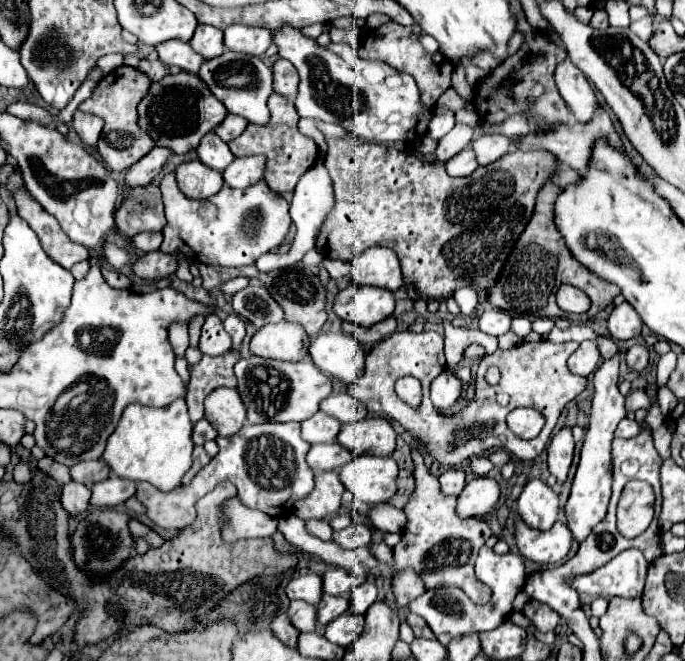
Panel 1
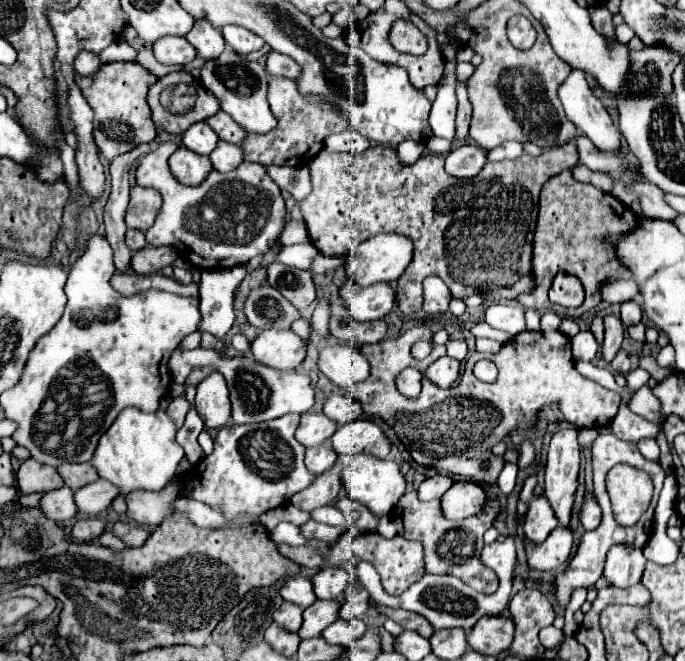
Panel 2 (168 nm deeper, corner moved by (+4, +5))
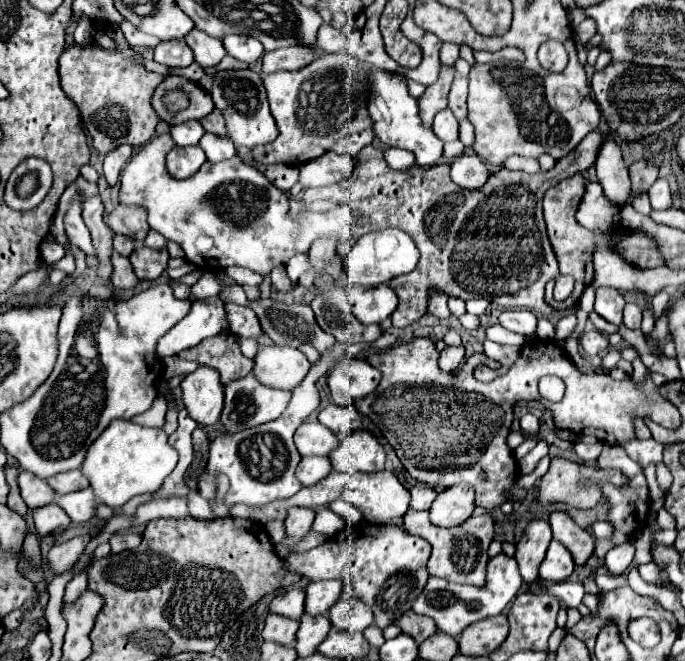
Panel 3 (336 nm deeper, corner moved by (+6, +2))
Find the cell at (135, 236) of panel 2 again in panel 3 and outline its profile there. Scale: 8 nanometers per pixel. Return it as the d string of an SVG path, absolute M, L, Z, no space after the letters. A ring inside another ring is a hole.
M115 235L115 237L113 237L113 249L115 249L119 255L129 257L129 255L131 255L131 251L133 251L133 247L135 247L133 239L123 237L123 235Z

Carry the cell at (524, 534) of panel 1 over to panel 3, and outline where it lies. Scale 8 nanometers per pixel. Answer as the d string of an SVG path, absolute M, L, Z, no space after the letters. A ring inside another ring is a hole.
M551 541L545 561L539 567L539 579L547 583L559 583L565 581L573 573L573 569L575 563L571 553L559 541Z

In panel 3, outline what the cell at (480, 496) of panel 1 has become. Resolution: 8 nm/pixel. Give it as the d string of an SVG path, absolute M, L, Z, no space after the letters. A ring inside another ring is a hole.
M467 483L445 489L429 509L429 519L437 527L455 527L467 521L475 509L475 491Z

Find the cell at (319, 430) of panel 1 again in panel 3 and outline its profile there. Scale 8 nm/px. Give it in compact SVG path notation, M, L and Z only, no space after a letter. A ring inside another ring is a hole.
M305 421L295 431L295 445L303 457L329 455L339 445L339 439L319 421Z

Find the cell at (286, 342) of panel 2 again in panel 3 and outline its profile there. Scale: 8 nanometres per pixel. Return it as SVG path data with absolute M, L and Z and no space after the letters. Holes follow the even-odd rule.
M273 345L259 349L253 375L261 385L291 391L303 381L309 369L311 363L299 349Z

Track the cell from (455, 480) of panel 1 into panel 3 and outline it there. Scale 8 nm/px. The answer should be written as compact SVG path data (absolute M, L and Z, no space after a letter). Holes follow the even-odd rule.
M423 485L411 487L411 509L427 511L431 507L431 503L435 501L435 497L437 497L437 493L431 487L423 487Z

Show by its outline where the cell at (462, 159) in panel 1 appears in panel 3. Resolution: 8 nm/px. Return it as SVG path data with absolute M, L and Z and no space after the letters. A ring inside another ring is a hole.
M463 153L451 163L451 179L463 189L481 189L489 179L489 169L475 153Z

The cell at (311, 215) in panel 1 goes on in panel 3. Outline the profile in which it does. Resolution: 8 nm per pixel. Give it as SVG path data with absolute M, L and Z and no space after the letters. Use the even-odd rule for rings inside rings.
M219 297L193 301L191 311L157 341L159 359L177 355L183 349L199 345L203 339L227 331L227 313Z

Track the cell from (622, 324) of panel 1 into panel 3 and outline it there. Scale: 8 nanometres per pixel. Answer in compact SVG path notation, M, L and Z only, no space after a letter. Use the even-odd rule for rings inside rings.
M627 303L623 311L623 323L629 329L639 329L641 327L641 307L635 303Z

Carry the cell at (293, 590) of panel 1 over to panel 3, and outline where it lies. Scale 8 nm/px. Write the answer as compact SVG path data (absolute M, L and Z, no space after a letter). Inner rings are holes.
M287 589L281 591L269 605L269 611L275 615L283 615L289 619L301 619L301 615L305 613L303 607L305 601L305 591L303 589Z

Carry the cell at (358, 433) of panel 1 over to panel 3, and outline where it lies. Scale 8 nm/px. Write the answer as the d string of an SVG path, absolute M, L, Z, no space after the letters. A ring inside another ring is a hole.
M369 431L349 433L335 453L331 453L331 465L335 471L343 473L377 473L385 463L385 449Z

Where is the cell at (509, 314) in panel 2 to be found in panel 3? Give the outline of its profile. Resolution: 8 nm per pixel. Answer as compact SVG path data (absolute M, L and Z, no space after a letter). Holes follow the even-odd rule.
M503 311L499 323L515 333L533 335L537 329L537 315L533 311Z

